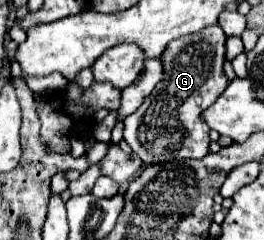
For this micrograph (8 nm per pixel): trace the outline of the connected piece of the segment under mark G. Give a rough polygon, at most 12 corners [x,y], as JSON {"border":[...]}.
{"border":[[218,24],[172,40],[164,78],[124,118],[144,164],[202,160],[224,92]]}

